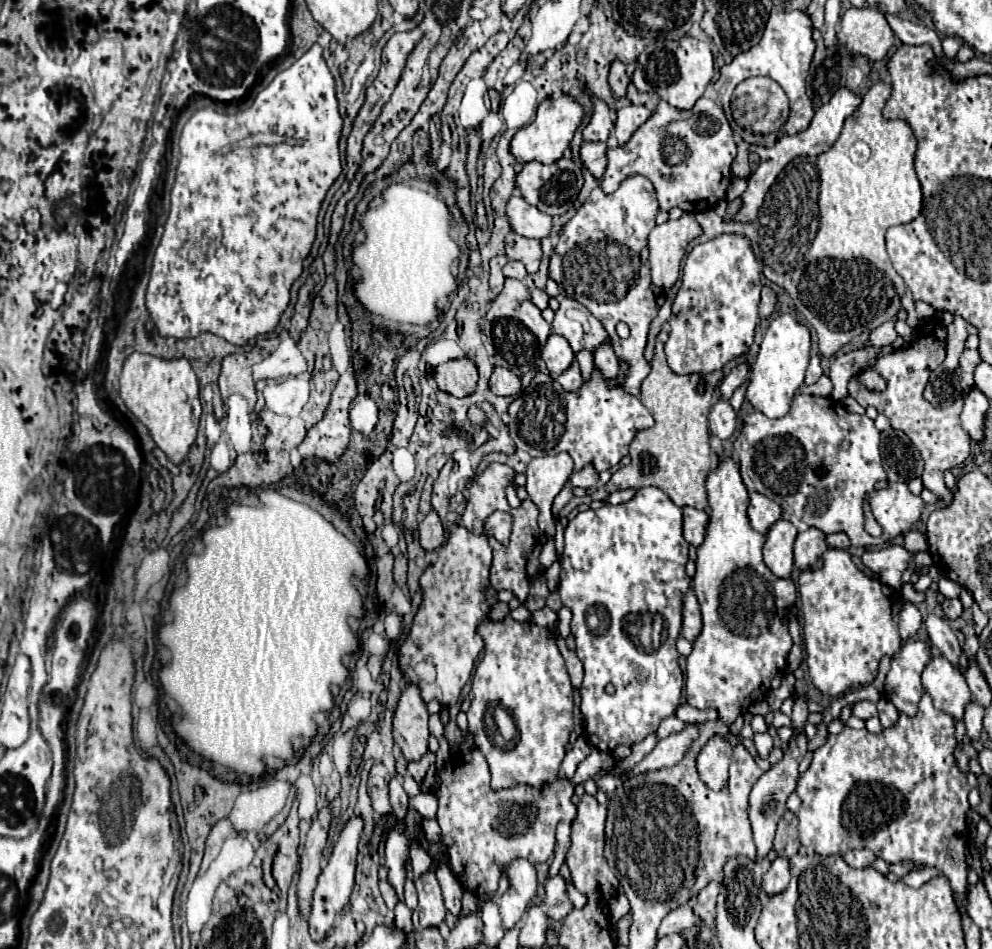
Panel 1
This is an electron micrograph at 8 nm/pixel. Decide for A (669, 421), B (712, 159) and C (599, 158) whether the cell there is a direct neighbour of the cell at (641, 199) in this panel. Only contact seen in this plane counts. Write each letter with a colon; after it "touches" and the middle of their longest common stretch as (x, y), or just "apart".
A: touches (643, 379)
B: touches (647, 179)
C: apart

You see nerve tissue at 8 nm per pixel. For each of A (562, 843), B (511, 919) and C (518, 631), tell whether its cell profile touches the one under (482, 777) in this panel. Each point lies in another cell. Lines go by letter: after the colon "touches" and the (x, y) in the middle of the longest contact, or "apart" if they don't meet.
A: touches (555, 836)
B: touches (521, 857)
C: touches (510, 787)

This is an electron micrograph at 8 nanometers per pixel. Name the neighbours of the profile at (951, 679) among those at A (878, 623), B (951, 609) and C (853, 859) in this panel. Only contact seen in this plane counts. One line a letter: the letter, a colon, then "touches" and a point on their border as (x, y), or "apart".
A: apart
B: apart
C: apart

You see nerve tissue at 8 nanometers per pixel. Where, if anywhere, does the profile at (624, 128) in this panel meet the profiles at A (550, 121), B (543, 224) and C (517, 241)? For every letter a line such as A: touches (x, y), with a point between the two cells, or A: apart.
A: apart
B: apart
C: apart

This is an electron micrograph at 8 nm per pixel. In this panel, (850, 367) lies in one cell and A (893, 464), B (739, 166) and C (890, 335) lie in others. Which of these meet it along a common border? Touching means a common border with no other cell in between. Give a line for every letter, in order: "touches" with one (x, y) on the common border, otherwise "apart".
A: apart
B: apart
C: touches (881, 347)

